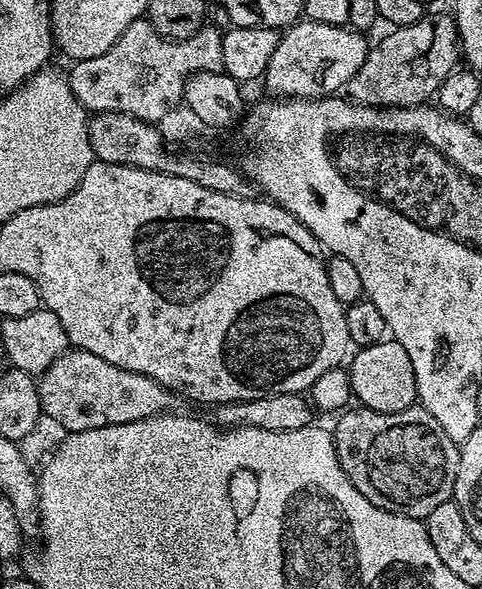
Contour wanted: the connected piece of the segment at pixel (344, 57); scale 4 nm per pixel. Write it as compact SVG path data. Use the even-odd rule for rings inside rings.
M300 19L284 29L275 54L263 77L263 84L277 98L320 98L340 93L350 78L363 66L370 45L360 31L340 28L323 22ZM341 88L341 89L340 89Z

